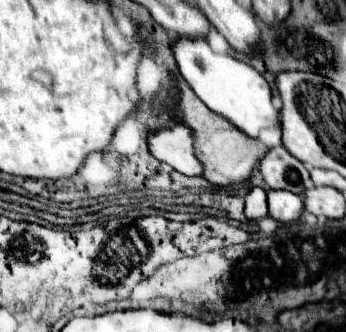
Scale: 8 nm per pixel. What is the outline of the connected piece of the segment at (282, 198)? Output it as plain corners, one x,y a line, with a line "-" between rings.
269,190
267,202
269,216
275,218
277,222
293,222
301,216
303,210
303,198
287,190

